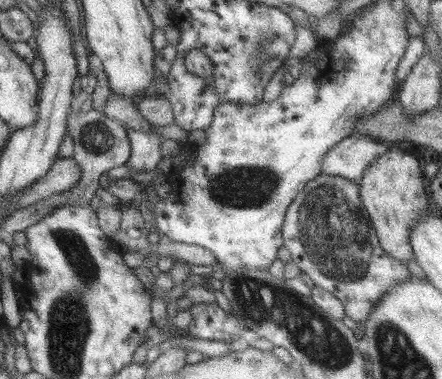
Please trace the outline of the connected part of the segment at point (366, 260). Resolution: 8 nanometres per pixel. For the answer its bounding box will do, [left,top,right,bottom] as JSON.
[281,175,410,323]

